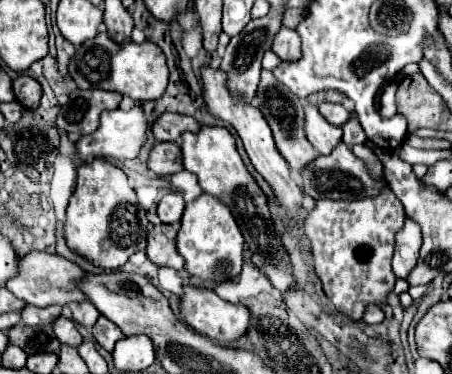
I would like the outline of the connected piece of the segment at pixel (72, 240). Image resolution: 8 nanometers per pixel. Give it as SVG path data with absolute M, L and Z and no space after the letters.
M93 159L91 163L83 163L79 167L77 185L67 207L67 247L101 269L119 269L133 253L145 251L147 231L147 211L141 209L123 169L107 159Z

